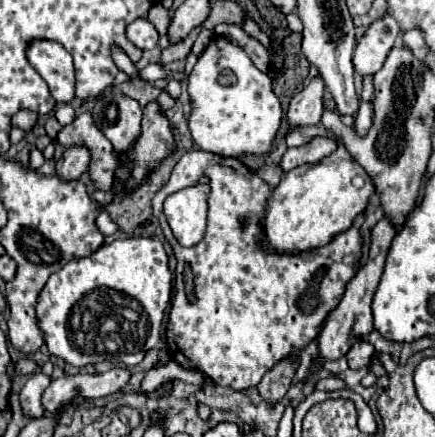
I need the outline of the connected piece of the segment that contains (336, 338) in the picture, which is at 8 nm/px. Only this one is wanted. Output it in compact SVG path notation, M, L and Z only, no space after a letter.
M381 219L381 221L373 227L373 233L371 233L371 249L369 249L369 261L367 261L367 263L355 273L355 277L349 281L341 303L339 303L337 309L327 317L325 327L323 327L323 331L319 333L319 339L317 339L317 345L319 345L317 359L335 361L335 359L343 357L343 355L351 349L351 345L353 345L355 341L359 341L363 335L367 337L367 335L373 331L371 301L373 301L375 289L377 289L377 285L379 285L381 273L383 273L383 265L385 265L385 257L387 257L387 251L389 251L389 245L391 245L395 233L397 233L397 229L395 229L387 219Z

